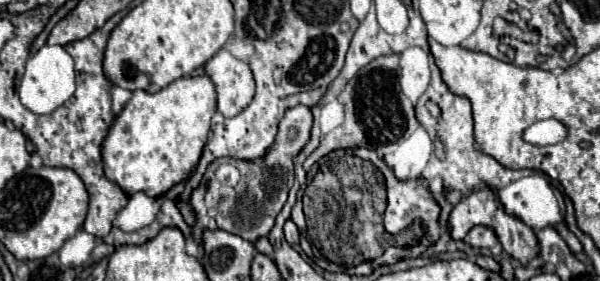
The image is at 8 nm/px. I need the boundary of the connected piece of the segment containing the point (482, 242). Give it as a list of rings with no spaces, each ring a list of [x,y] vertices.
[[[482,225],[470,229],[470,233],[468,233],[462,241],[464,241],[466,245],[474,247],[474,249],[490,249],[490,247],[494,247],[494,245],[498,243],[494,231],[490,231],[488,227],[482,227]]]

